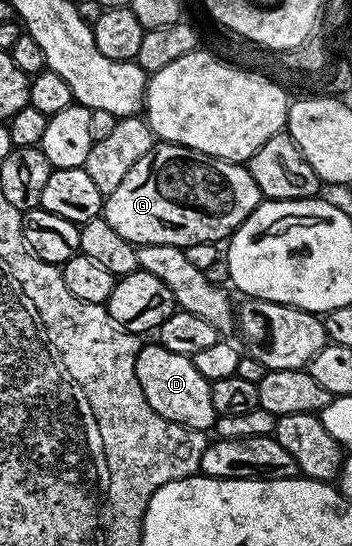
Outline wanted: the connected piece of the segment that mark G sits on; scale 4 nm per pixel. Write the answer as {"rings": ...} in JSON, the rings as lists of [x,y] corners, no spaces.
{"rings":[[[157,143],[104,198],[103,216],[123,239],[138,247],[151,243],[184,247],[204,241],[224,242],[262,200],[244,164],[209,157],[182,145]]]}

